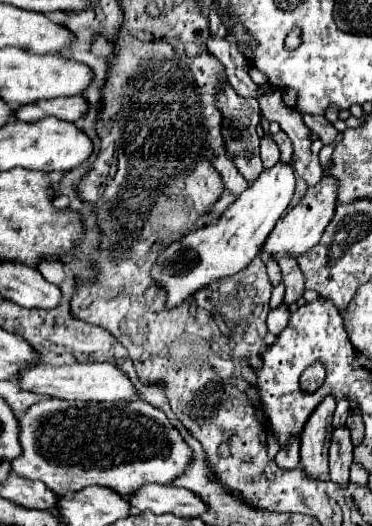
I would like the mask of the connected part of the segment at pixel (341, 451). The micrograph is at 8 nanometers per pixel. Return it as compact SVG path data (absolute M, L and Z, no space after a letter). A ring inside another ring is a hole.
M339 427L333 433L331 449L329 449L329 469L331 481L337 485L349 483L349 467L353 463L353 445L347 427Z

